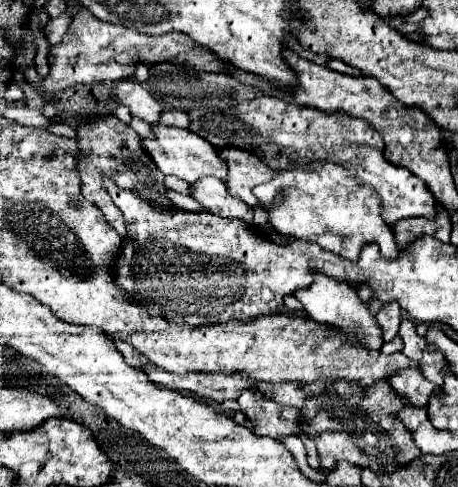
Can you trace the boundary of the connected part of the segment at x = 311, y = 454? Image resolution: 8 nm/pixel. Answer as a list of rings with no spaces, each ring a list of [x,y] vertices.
[[[304,433],[299,435],[299,437],[303,440],[307,461],[309,462],[310,467],[314,470],[318,470],[321,467],[320,463],[318,462],[315,463],[315,465],[313,464],[314,461],[319,461],[319,455],[315,443]]]

